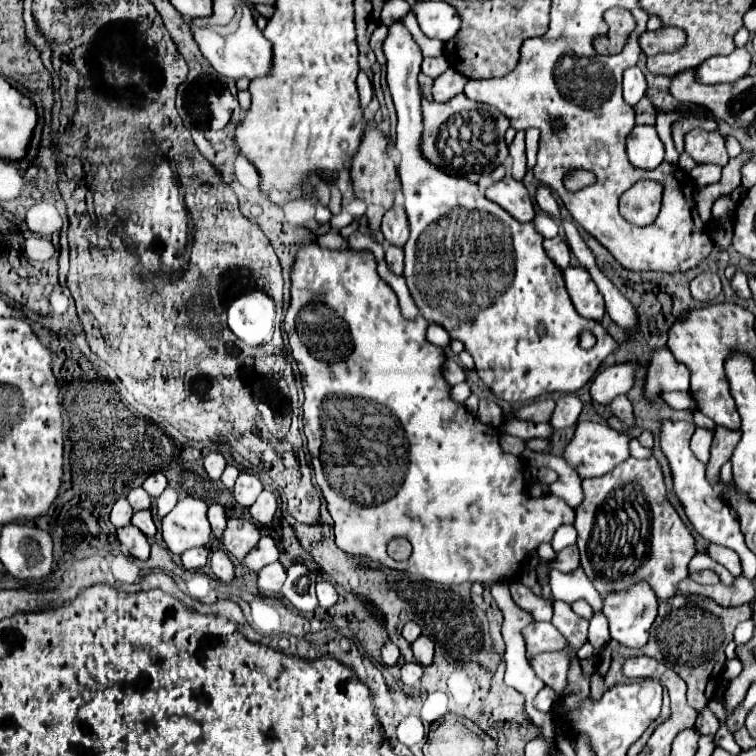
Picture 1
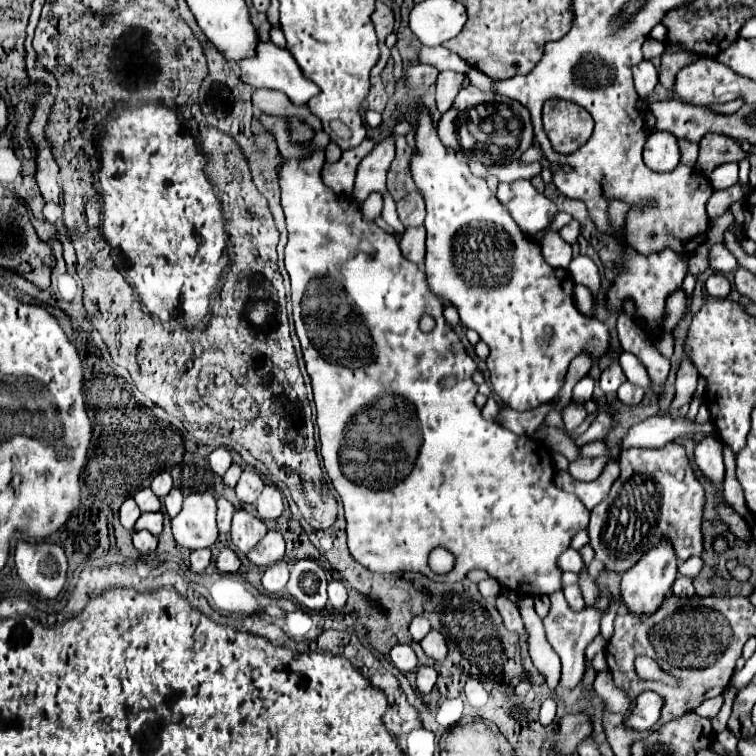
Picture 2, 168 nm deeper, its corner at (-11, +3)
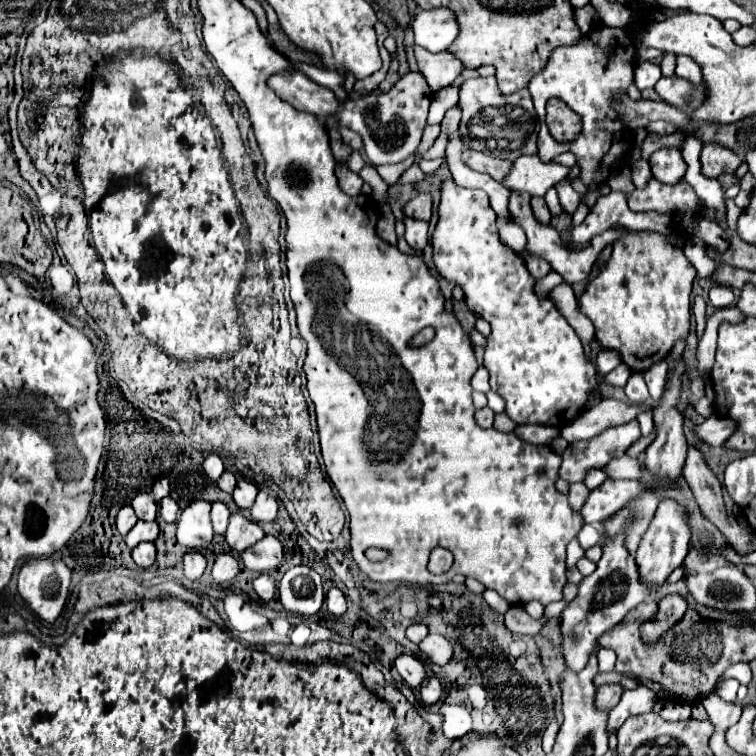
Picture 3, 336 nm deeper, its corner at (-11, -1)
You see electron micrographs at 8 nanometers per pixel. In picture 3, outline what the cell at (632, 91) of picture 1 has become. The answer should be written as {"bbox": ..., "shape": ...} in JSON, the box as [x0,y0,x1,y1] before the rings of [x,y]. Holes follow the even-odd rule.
{"bbox":[634,61,662,91],"shape":[[[648,61],[648,63],[636,63],[634,65],[634,81],[636,81],[636,87],[640,91],[648,89],[648,87],[654,87],[660,77],[662,77],[660,65],[656,65],[652,61]]]}

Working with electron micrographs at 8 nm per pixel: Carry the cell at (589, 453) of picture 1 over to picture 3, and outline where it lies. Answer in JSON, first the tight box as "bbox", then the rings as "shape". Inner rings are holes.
{"bbox":[696,413,736,445],"shape":[[[714,413],[702,425],[696,427],[696,435],[708,445],[722,445],[734,433],[734,429],[736,429],[736,421]]]}

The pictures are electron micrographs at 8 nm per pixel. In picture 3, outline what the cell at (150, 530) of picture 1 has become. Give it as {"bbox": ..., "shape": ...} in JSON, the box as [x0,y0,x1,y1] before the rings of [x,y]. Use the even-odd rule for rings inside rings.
{"bbox":[124,521,158,549],"shape":[[[138,521],[134,525],[134,529],[124,537],[124,541],[130,549],[134,549],[142,541],[156,541],[156,537],[158,537],[158,523],[156,521],[150,521],[150,523]]]}

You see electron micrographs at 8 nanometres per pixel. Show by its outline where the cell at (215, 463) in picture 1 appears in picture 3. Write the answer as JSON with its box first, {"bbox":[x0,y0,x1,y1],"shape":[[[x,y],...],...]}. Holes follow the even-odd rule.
{"bbox":[202,453,224,481],"shape":[[[214,453],[204,459],[202,467],[204,467],[204,473],[206,473],[212,481],[216,481],[216,479],[224,473],[224,463],[222,463],[222,459],[220,459],[218,455],[214,455]]]}

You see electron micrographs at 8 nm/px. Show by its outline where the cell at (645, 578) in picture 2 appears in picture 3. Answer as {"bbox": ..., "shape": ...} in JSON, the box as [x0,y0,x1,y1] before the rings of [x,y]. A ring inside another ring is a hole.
{"bbox":[636,499,690,585],"shape":[[[662,499],[648,531],[642,535],[638,551],[636,551],[636,563],[640,569],[640,577],[648,585],[660,585],[666,581],[666,577],[684,563],[684,557],[688,555],[690,549],[690,525],[688,525],[688,511],[684,505],[676,503],[674,499]]]}

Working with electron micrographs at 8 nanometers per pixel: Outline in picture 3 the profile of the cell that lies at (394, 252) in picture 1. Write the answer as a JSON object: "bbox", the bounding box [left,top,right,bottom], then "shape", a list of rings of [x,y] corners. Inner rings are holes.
{"bbox":[404,217,428,249],"shape":[[[404,217],[406,225],[406,241],[414,249],[424,249],[428,243],[428,221],[414,219],[414,217]]]}

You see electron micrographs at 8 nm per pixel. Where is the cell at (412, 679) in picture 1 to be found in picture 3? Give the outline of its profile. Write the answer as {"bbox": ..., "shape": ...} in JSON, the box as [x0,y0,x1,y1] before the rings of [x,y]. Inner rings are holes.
{"bbox":[419,677,443,705],"shape":[[[431,677],[425,680],[419,687],[419,693],[421,702],[424,705],[434,705],[443,696],[439,679],[437,677]]]}

